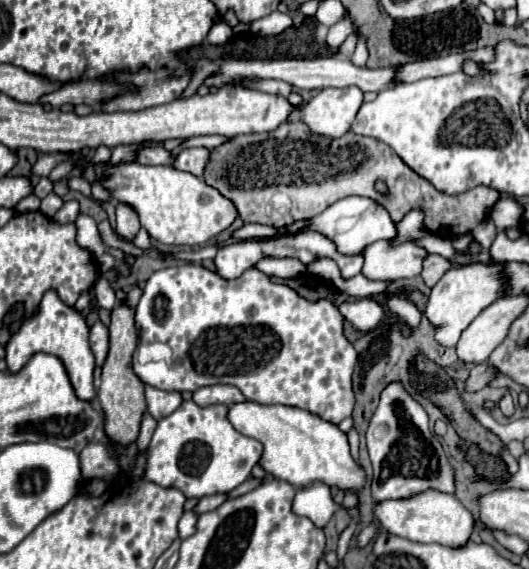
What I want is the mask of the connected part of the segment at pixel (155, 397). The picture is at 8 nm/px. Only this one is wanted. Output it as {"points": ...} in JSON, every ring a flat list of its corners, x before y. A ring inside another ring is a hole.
{"points":[[146,386,146,404,154,420,170,416,170,412,174,412,180,402,182,402,182,396,178,392,164,392,154,386]]}

